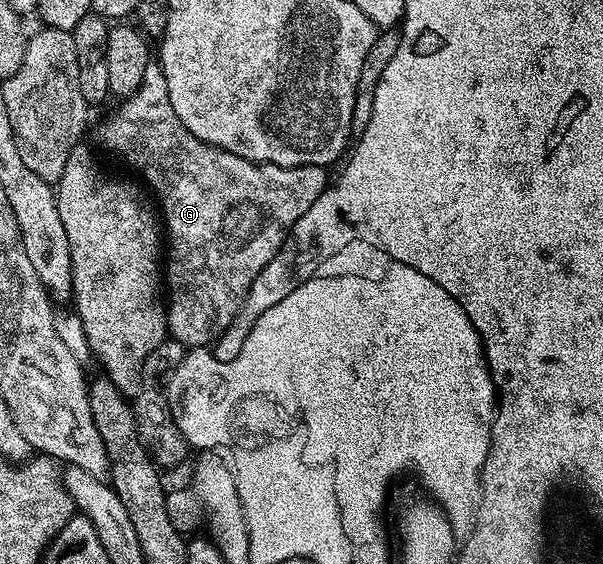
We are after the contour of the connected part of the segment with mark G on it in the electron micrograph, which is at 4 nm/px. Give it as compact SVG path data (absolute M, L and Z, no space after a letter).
M150 62L145 67L141 85L118 104L121 105L102 122L97 140L111 155L118 156L127 167L134 168L155 197L163 221L163 236L167 241L163 284L167 289L165 326L168 335L189 350L212 345L212 340L213 343L220 341L229 323L237 317L253 279L261 273L263 266L267 266L267 262L271 262L295 222L307 214L311 202L325 192L331 176L320 164L298 168L255 164L195 138L195 134L179 122L171 106L160 63Z

